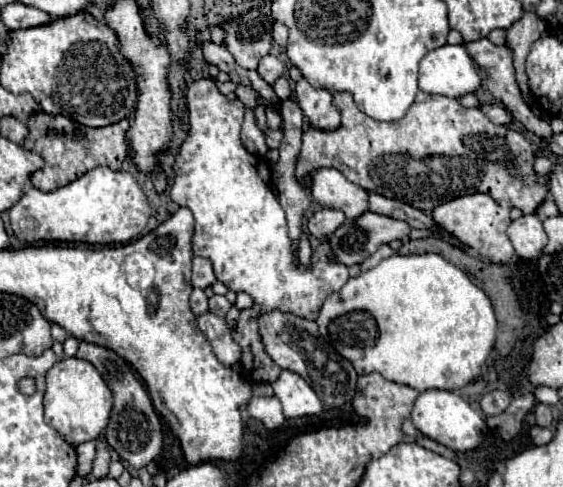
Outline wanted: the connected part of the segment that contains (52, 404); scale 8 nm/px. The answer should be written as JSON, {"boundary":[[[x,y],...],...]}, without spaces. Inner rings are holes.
{"boundary":[[[64,358],[48,370],[44,392],[44,418],[46,424],[50,424],[72,446],[96,440],[108,424],[110,410],[112,392],[90,362],[80,358]]]}

